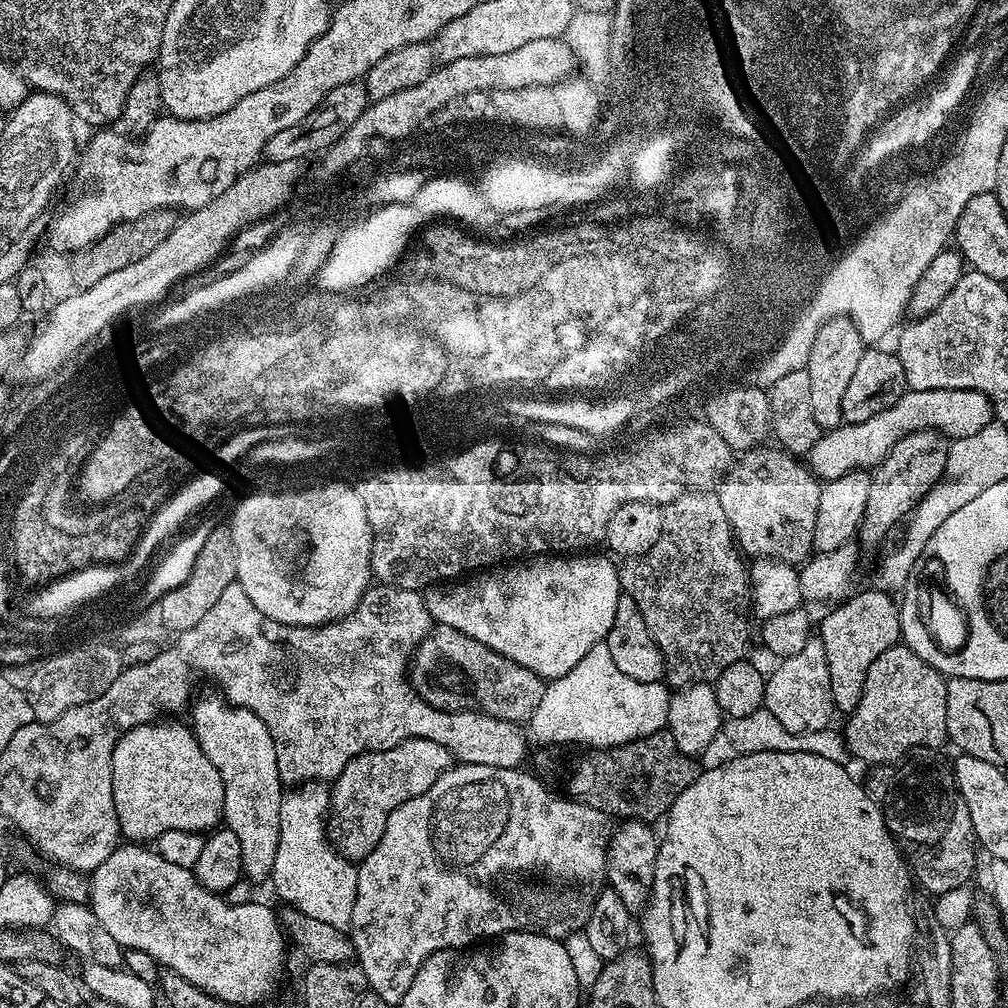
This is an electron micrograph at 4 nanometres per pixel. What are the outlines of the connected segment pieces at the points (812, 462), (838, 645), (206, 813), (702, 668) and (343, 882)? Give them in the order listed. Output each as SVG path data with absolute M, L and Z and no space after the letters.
M904 390L899 395L878 414L857 424L844 422L820 435L806 454L806 464L812 475L827 482L842 478L847 472L871 470L886 459L894 445L910 434L931 430L953 441L966 438L966 434L978 434L978 430L994 420L992 403L976 390Z
M875 591L860 592L845 604L837 603L837 608L826 613L824 621L818 624L818 638L824 643L826 662L830 666L830 694L837 713L855 712L874 658L878 658L878 654L886 654L886 650L893 648L901 639L897 601L892 601L887 591Z
M164 722L132 728L123 733L112 748L112 804L116 807L116 820L124 831L123 839L128 842L152 842L170 830L204 834L215 829L222 820L224 787L220 775L202 754L191 727L187 723L160 723Z
M685 491L679 500L663 505L662 515L664 521L658 542L654 542L646 555L619 569L620 583L626 595L634 598L654 642L662 650L667 683L676 690L690 684L712 684L726 666L734 666L734 662L745 659L748 616L750 620L750 572L715 495Z
M313 782L289 792L292 793L289 796L287 793L280 802L278 850L274 854L270 884L276 887L285 905L297 908L302 914L310 914L310 918L318 918L318 922L347 929L354 914L357 865L345 860L326 835L329 789L323 783Z

